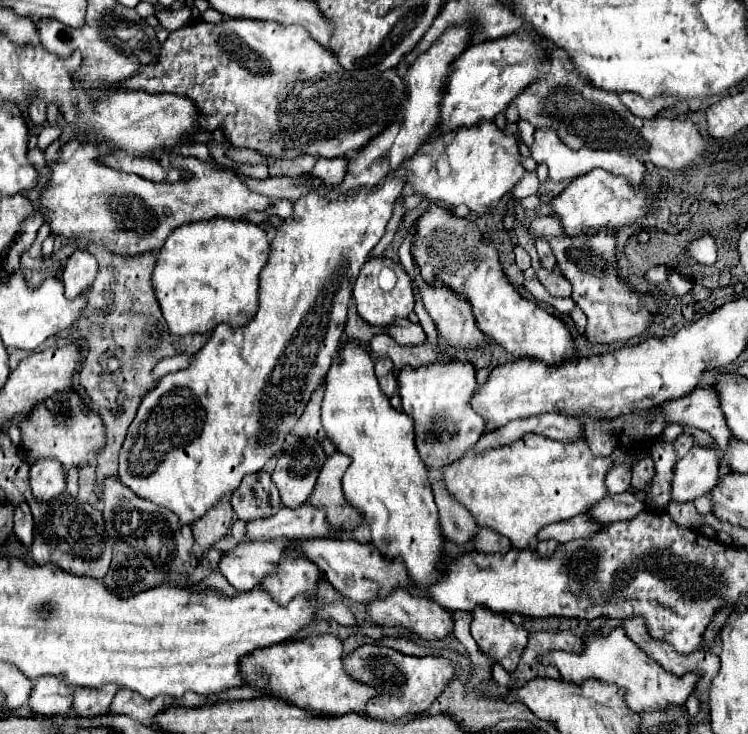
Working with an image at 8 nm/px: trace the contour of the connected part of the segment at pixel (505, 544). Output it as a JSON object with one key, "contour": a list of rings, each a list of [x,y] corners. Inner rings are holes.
{"contour":[[[477,528],[475,530],[473,544],[477,544],[475,550],[479,550],[479,552],[507,554],[507,550],[511,550],[511,542],[505,536],[497,534],[495,530],[485,530],[485,528]]]}

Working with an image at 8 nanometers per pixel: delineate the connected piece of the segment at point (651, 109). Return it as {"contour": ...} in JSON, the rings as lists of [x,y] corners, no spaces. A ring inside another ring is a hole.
{"contour":[[[623,92],[619,98],[639,118],[655,118],[661,110],[667,110],[677,104],[673,102],[673,98],[669,98],[669,102],[665,102],[665,98],[657,98],[657,102],[645,102],[645,98],[641,98],[639,94],[629,94],[629,92]]]}

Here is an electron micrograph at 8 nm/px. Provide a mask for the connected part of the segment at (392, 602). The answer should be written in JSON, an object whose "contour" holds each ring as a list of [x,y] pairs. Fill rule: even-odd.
{"contour":[[[401,588],[391,592],[387,598],[375,598],[373,602],[367,604],[367,610],[369,610],[371,618],[375,620],[375,624],[379,624],[379,626],[401,626],[401,628],[411,630],[413,634],[417,634],[423,640],[441,640],[453,632],[451,610],[445,610],[445,606],[439,606],[431,598],[415,596],[415,594],[401,590]]]}

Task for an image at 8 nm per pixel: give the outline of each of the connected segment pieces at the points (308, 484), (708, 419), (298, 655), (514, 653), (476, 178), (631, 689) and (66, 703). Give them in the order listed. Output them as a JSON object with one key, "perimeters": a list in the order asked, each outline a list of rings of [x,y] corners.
{"perimeters":[[[[299,438],[293,448],[287,448],[273,470],[273,482],[281,494],[281,502],[287,508],[305,504],[315,488],[317,474],[327,456],[321,442],[315,438]]],[[[713,386],[695,388],[687,396],[679,400],[665,402],[659,408],[653,408],[653,412],[663,412],[669,422],[679,422],[685,426],[695,426],[699,430],[709,432],[715,438],[715,446],[725,450],[729,444],[731,430],[725,424],[725,418],[719,410],[719,398],[717,390]]],[[[333,634],[311,636],[305,640],[289,640],[255,650],[255,654],[249,654],[241,660],[239,668],[245,672],[249,686],[269,688],[271,696],[277,696],[305,710],[313,710],[317,714],[365,714],[365,704],[375,694],[371,686],[365,686],[345,674],[343,644]]],[[[477,606],[473,610],[471,636],[483,654],[495,658],[507,672],[515,672],[521,652],[527,646],[529,632],[513,624],[507,616]]],[[[481,120],[471,128],[463,126],[435,136],[429,140],[429,152],[419,150],[403,164],[403,168],[397,170],[397,176],[407,178],[407,184],[413,186],[413,192],[425,194],[425,200],[441,206],[467,204],[477,214],[485,214],[497,206],[523,174],[525,168],[521,164],[517,140],[497,128],[491,120]]],[[[615,628],[609,636],[597,636],[591,634],[585,642],[583,654],[569,654],[569,652],[549,652],[541,658],[543,664],[553,664],[559,668],[565,682],[581,684],[589,678],[597,678],[601,682],[615,684],[619,688],[627,688],[625,702],[635,712],[647,712],[647,710],[665,710],[665,708],[677,708],[687,702],[687,698],[695,692],[695,686],[699,682],[697,672],[689,672],[685,676],[675,676],[673,672],[667,672],[657,662],[653,662],[645,652],[639,650],[635,642],[631,642],[623,628]]],[[[39,678],[33,686],[29,706],[35,714],[67,716],[73,708],[73,688],[65,678]]]]}

